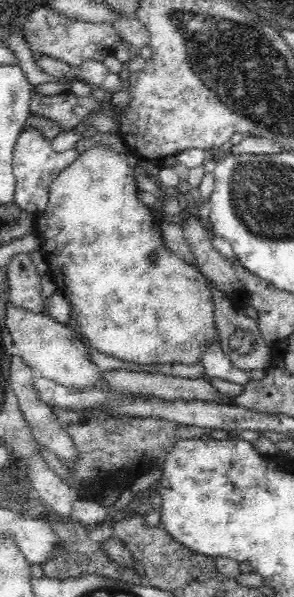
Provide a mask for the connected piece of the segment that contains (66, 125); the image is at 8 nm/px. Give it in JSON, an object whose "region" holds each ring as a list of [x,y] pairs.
{"region":[[[72,93],[56,97],[35,94],[29,109],[31,114],[57,122],[61,130],[67,132],[74,126],[78,126],[78,122],[82,122],[92,110],[96,110],[101,104],[103,103],[91,96],[78,98]]]}

